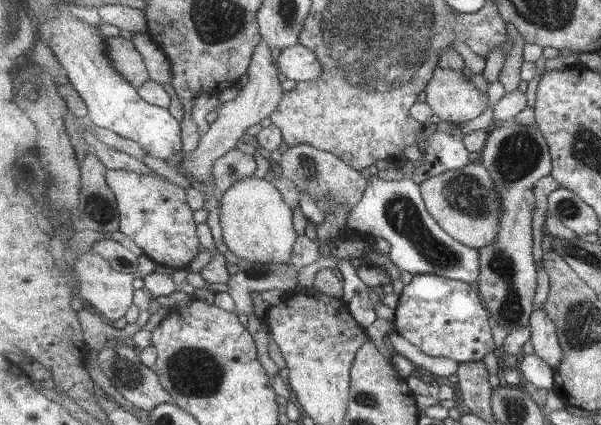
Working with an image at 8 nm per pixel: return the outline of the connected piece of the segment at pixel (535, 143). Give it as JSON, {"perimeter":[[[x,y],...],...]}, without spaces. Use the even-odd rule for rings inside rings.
{"perimeter":[[[515,120],[501,127],[490,129],[488,143],[480,158],[490,171],[496,191],[502,197],[502,224],[500,234],[492,246],[479,250],[481,275],[478,279],[479,292],[491,316],[508,333],[528,327],[535,312],[538,290],[538,266],[534,262],[534,234],[532,214],[537,210],[534,189],[540,179],[550,176],[553,156],[550,144],[536,124],[520,124]]]}

